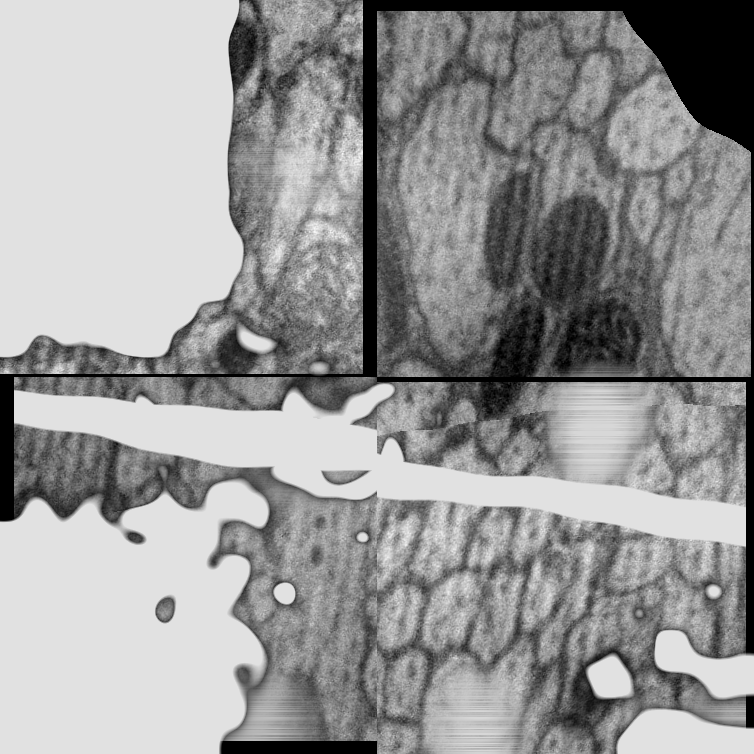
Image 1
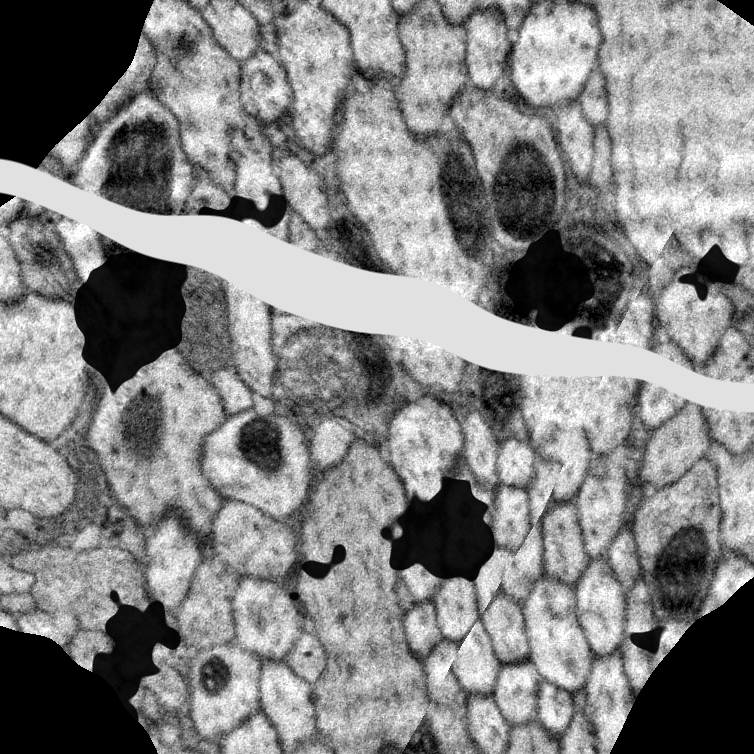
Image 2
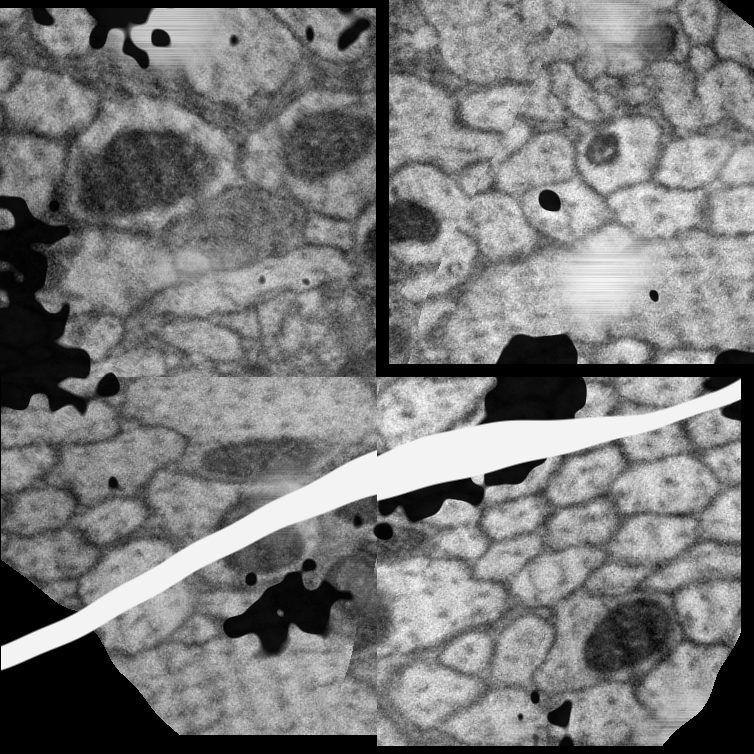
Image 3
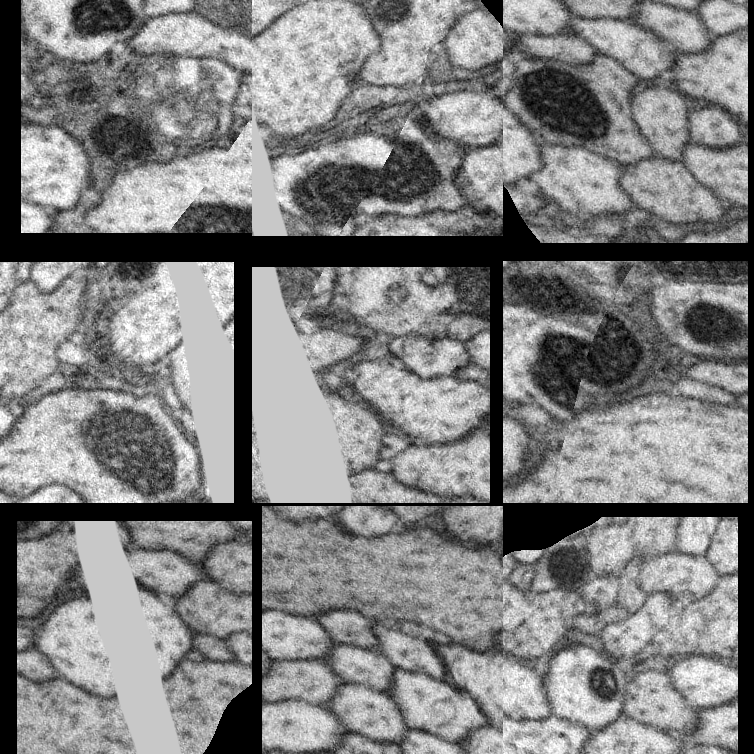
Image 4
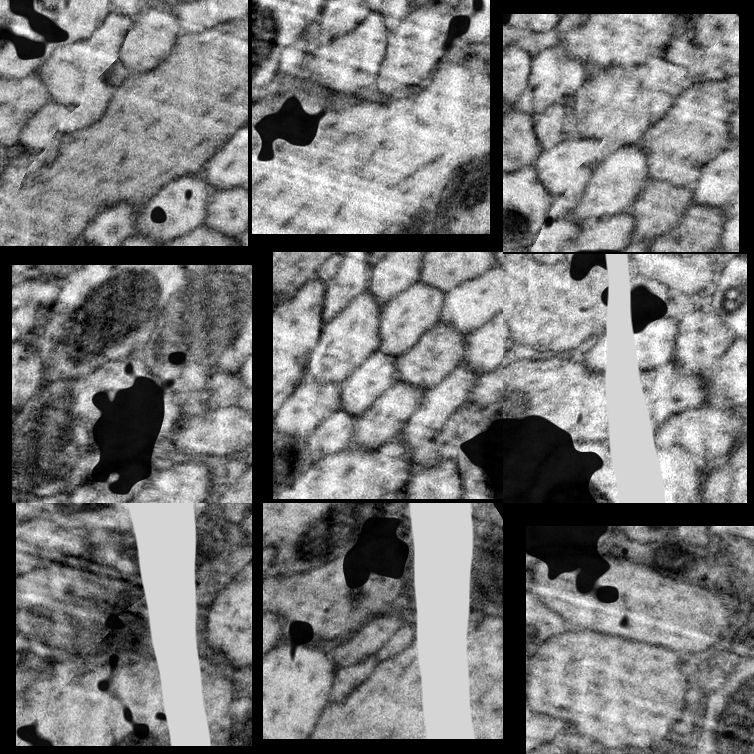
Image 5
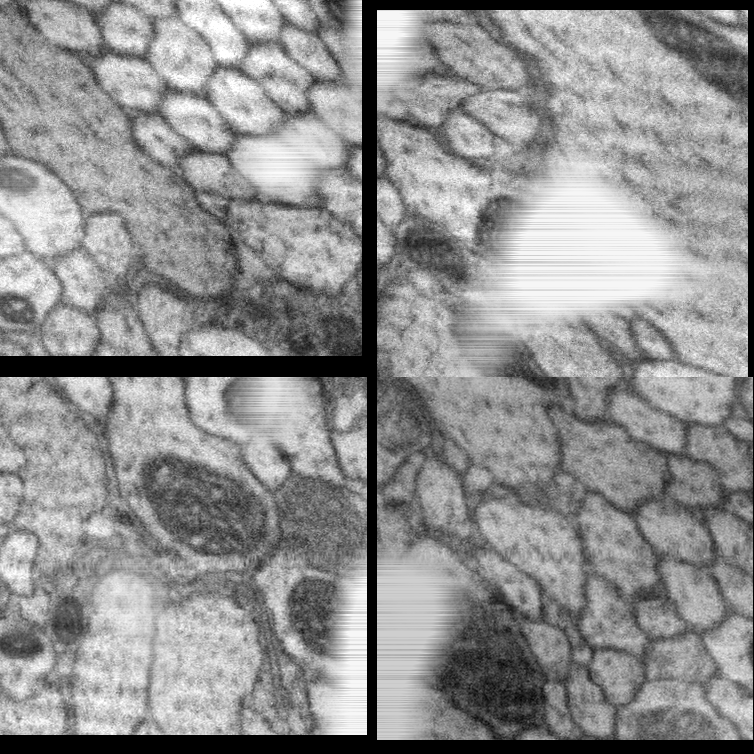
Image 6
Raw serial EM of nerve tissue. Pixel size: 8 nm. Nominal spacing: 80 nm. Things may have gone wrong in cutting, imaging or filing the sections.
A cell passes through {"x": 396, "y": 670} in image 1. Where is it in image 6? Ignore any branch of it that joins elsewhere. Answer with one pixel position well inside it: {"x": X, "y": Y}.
{"x": 180, "y": 56}

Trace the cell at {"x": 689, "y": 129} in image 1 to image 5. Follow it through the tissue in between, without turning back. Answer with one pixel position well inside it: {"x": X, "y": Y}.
{"x": 286, "y": 693}

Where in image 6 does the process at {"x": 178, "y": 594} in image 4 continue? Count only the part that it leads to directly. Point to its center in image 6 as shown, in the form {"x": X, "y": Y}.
{"x": 669, "y": 436}

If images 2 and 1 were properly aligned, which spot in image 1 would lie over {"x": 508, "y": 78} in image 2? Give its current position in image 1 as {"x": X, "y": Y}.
{"x": 594, "y": 142}

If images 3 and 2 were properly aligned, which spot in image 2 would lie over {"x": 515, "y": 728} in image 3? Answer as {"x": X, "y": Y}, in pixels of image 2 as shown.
{"x": 740, "y": 433}

